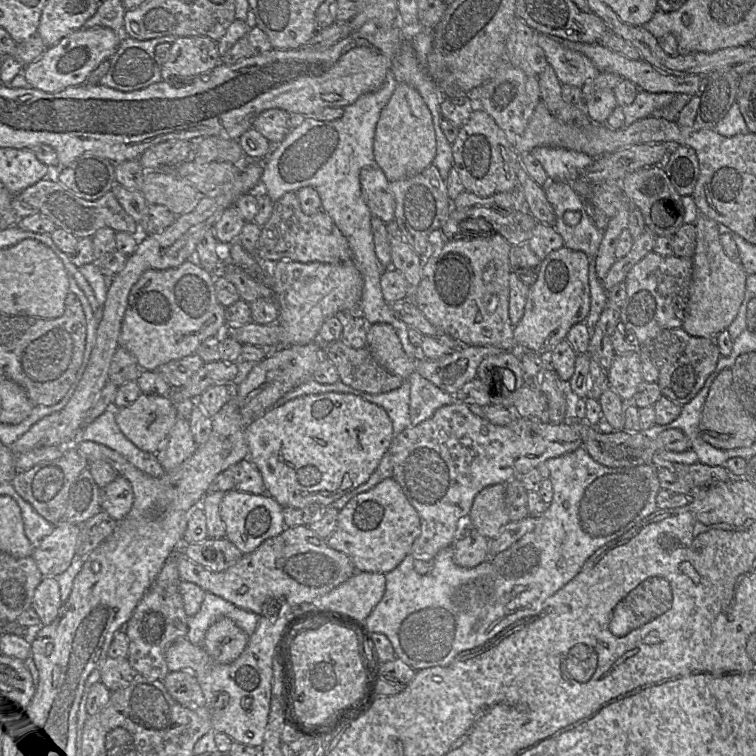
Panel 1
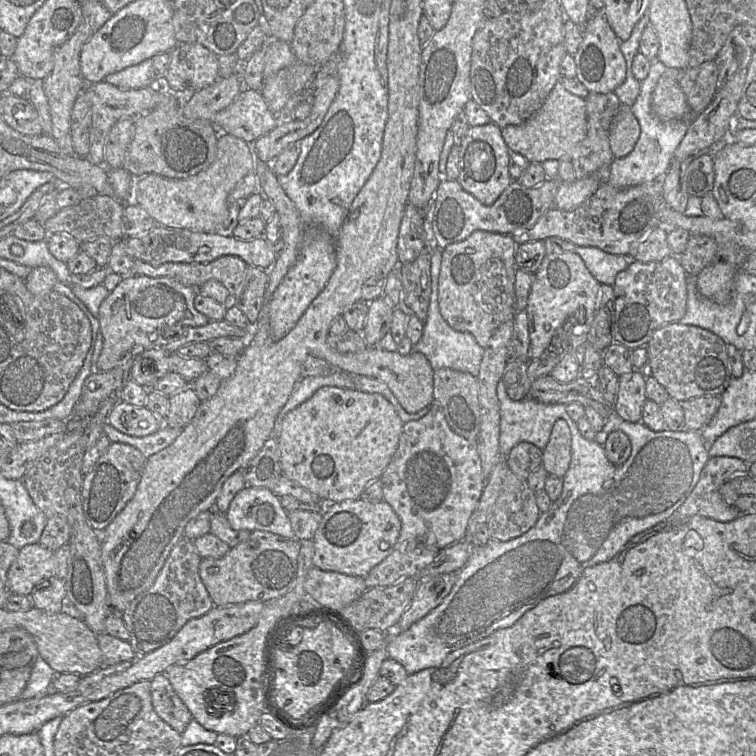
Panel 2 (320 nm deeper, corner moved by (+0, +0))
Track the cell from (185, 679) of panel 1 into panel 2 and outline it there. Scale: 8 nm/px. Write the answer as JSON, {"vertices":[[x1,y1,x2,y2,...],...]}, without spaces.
{"vertices":[[164,673,150,680,152,705,157,715,178,733,182,733,192,715,174,691]]}

